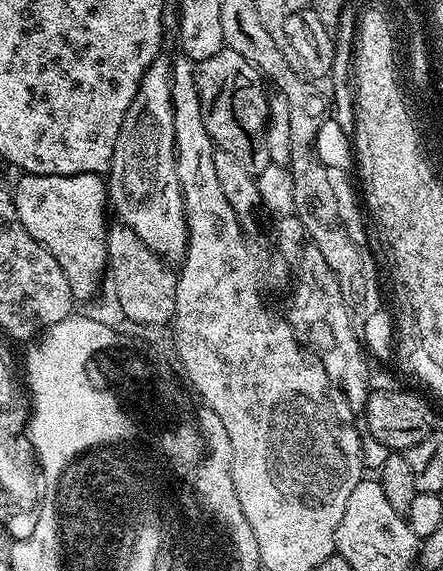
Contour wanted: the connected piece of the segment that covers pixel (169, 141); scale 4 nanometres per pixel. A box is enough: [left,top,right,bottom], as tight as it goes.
[107,54,189,261]

